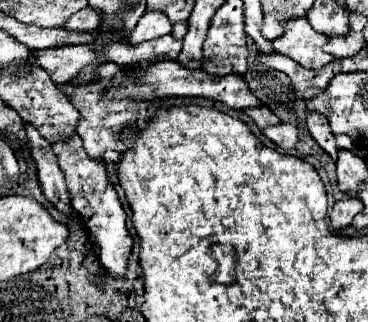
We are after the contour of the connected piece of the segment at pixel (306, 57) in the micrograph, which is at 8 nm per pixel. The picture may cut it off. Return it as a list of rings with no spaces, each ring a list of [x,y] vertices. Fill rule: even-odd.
[[[306,17],[290,19],[284,23],[284,35],[274,39],[274,49],[306,69],[322,69],[324,65],[334,61],[334,55],[324,53],[322,45],[326,43],[326,35],[314,31]]]

